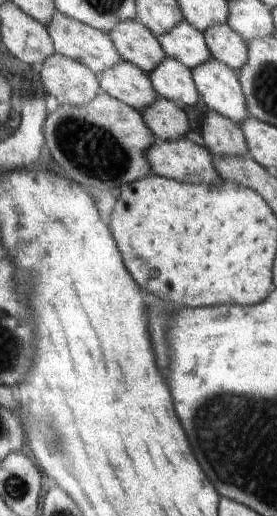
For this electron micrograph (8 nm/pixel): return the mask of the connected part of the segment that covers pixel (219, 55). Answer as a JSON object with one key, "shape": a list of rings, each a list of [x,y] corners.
{"shape":[[[228,24],[210,26],[210,29],[203,34],[212,51],[213,58],[226,63],[226,66],[235,71],[240,70],[242,64],[246,64],[246,58],[248,58],[247,42]]]}

